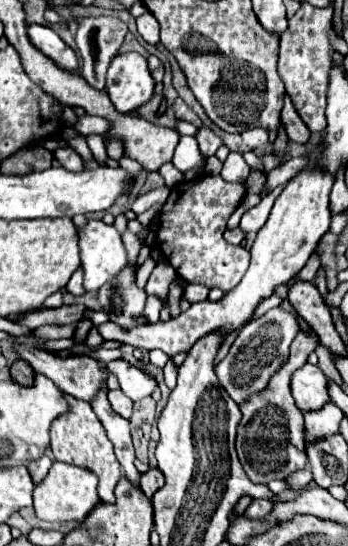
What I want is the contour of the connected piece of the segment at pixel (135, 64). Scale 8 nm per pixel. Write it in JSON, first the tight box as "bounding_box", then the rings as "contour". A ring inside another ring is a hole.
{"bounding_box":[105,53,155,113],"contour":[[[139,53],[119,55],[107,71],[105,91],[113,107],[123,113],[131,113],[149,103],[155,95],[155,81],[149,73],[145,57]]]}

